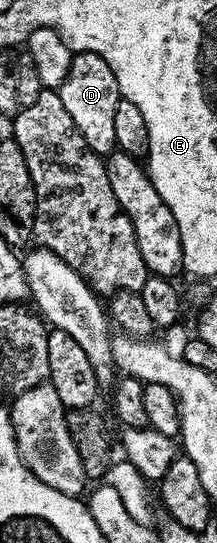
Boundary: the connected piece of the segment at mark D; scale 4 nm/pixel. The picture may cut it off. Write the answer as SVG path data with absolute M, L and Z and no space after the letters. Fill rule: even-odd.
M76 52L71 61L71 69L61 82L59 94L67 113L71 113L71 121L75 121L75 129L83 133L83 141L87 141L96 155L112 155L117 150L115 109L121 100L121 90L119 81L115 81L115 73L111 73L111 65L107 65L99 53Z

